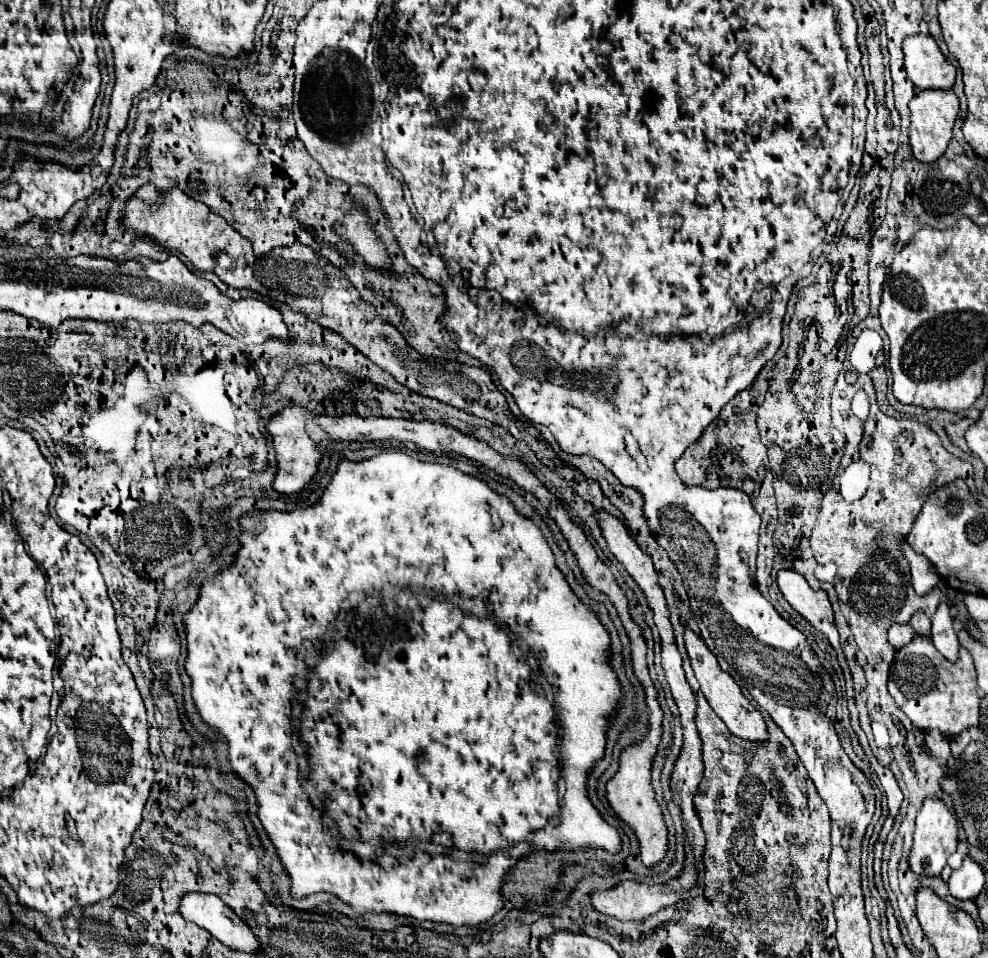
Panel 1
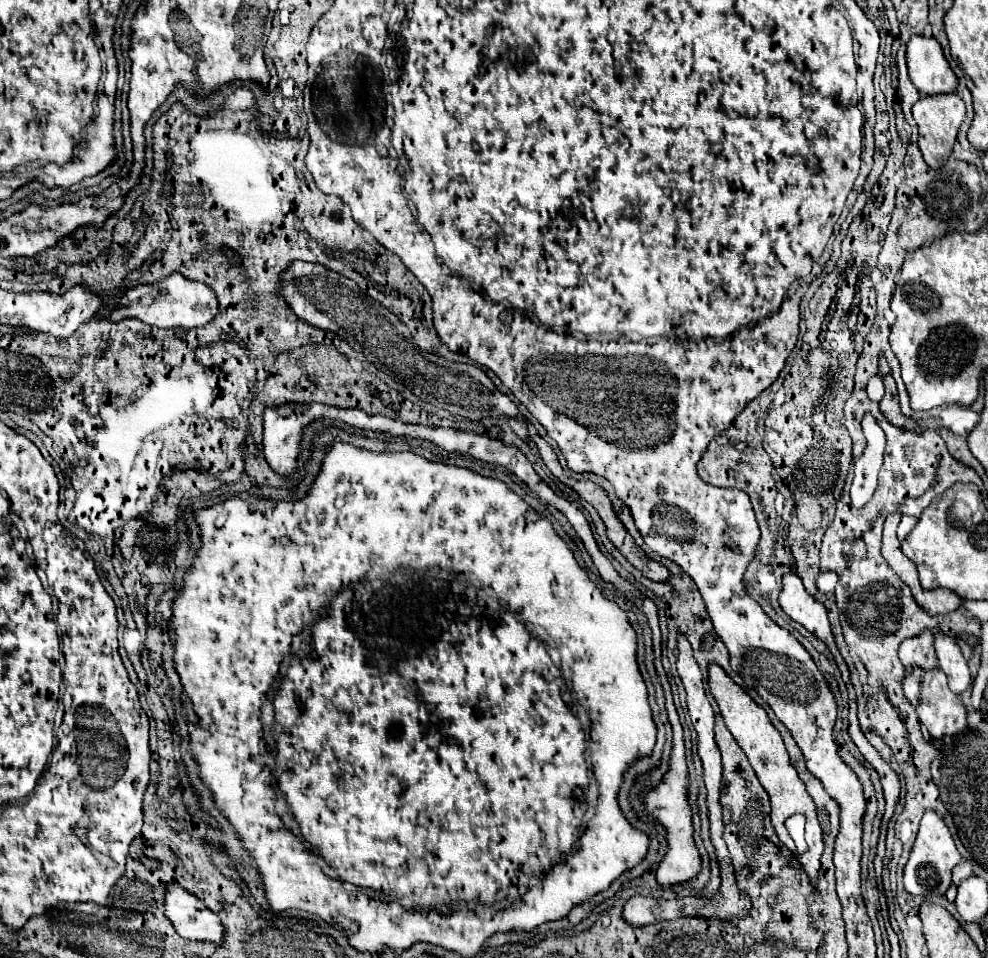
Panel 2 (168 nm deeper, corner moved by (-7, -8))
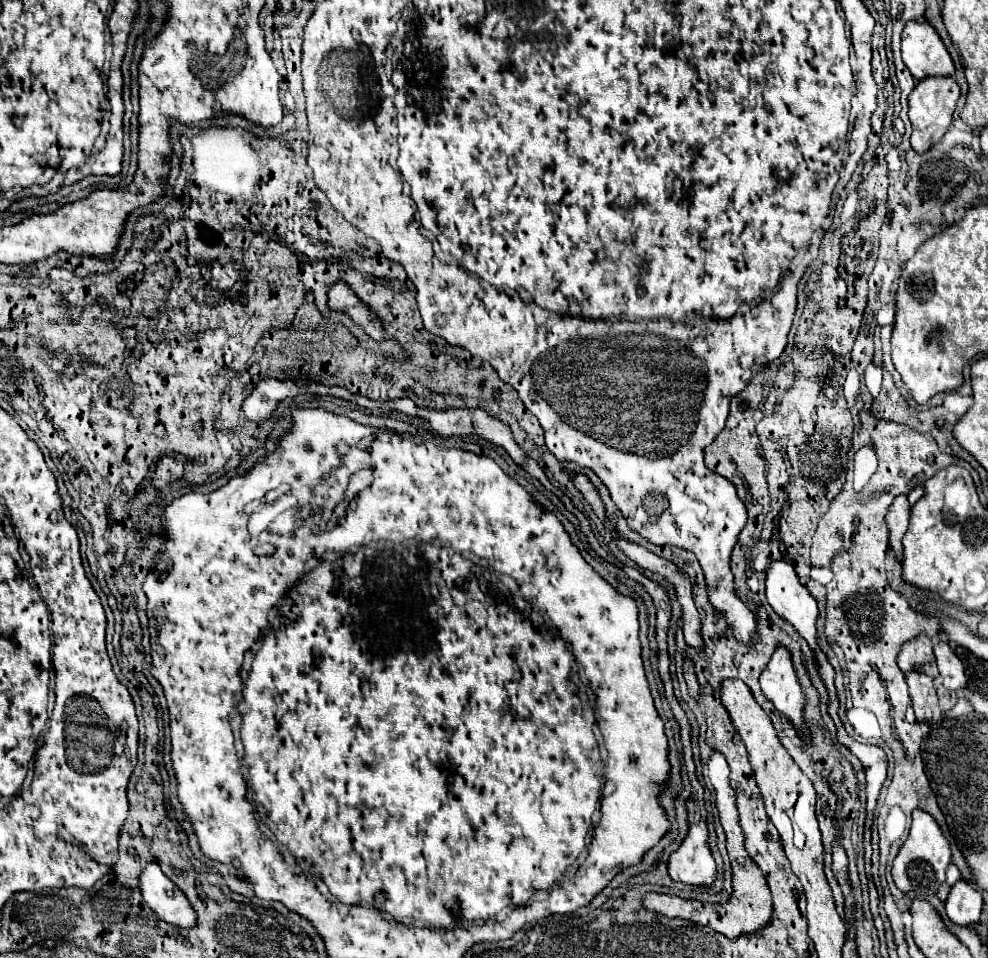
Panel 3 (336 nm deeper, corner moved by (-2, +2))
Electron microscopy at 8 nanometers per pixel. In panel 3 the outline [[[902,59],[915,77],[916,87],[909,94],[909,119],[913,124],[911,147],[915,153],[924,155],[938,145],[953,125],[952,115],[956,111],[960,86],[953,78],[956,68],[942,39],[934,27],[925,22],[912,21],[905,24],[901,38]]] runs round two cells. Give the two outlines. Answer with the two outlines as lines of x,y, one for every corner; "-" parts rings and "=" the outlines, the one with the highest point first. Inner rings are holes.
925,22
905,24
901,38
902,59
915,80
954,76
956,68
934,27
=
931,77
918,80
911,94
909,94
909,119
913,124
911,133
911,147
915,153
924,155
928,153
933,146
938,145
948,133
948,128
953,125
952,115
956,111
957,100
960,95
960,86
953,78

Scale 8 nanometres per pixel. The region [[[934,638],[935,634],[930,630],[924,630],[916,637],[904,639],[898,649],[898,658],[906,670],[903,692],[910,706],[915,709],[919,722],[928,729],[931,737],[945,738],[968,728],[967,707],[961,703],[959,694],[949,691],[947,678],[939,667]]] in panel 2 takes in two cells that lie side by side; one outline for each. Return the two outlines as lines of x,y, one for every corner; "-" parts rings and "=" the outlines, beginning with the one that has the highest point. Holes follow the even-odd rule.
924,630
920,635
904,639
900,643
898,658
906,671
916,668
921,670
940,668
934,647
934,638
935,634
930,630
=
919,668
906,671
903,680
903,692
910,706
915,709
919,722
928,729
931,737
945,738
966,730
967,707
961,703
960,695
949,691
947,678
940,668
921,670

